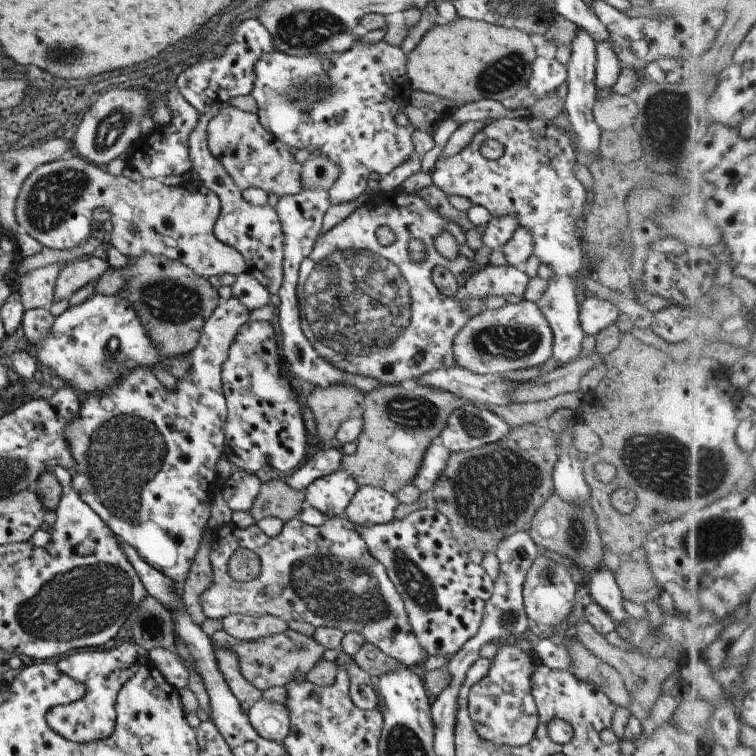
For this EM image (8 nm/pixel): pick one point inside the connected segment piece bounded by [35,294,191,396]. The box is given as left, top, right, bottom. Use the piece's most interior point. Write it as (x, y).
(76, 348)

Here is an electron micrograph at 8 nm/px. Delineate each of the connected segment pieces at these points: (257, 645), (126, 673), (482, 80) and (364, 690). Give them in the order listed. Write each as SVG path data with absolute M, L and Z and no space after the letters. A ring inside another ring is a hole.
M289 628L280 634L251 641L234 638L224 629L221 629L211 636L211 642L214 647L231 648L238 655L242 676L254 688L263 692L272 687L288 686L294 682L296 676L301 676L304 679L306 674L323 658L327 649L313 636L306 636Z
M124 641L113 650L82 650L80 653L62 658L57 663L60 672L82 682L86 686L86 695L77 702L52 707L45 714L47 725L69 741L89 743L106 740L115 729L115 700L119 688L138 672L139 666L138 652L133 641Z
M469 18L440 21L407 54L407 76L414 90L455 100L460 105L482 99L502 101L526 92L537 52L530 35L510 24Z
M340 650L336 664L339 668L344 667L349 676L349 691L352 702L365 711L374 710L377 705L377 696L374 690L374 678L364 672L353 660L350 655Z

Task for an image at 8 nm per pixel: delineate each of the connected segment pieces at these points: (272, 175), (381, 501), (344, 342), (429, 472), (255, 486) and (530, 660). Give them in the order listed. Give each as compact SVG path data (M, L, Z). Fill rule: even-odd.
M232 106L220 108L207 126L207 145L242 192L254 187L265 190L268 196L280 198L306 189L301 183L303 163L288 151L289 146L262 126L257 114Z
M364 485L350 500L344 516L354 526L387 523L394 519L394 511L398 505L393 494L378 487Z
M402 192L398 193L400 200L406 198L404 208L396 210L400 212L402 230L406 230L406 236L398 232L398 240L392 244L382 246L376 236L376 228L379 227L378 202L370 200L364 206L349 215L344 221L335 225L332 229L318 235L315 240L313 251L299 266L297 278L298 312L301 312L301 329L306 340L314 347L320 358L329 362L337 369L350 375L360 375L367 379L371 377L380 385L402 385L414 379L420 379L426 373L458 366L453 353L453 342L462 327L471 318L479 315L484 310L483 301L486 297L508 297L512 294L524 300L529 276L517 270L512 265L496 266L487 263L485 266L474 266L476 251L467 243L464 230L455 222L449 221L428 205L427 202L420 204L418 198L410 198ZM424 208L424 218L420 218L420 210ZM440 232L450 232L459 244L459 255L455 260L442 257L434 247L434 238ZM410 238L421 240L426 247L426 258L415 261L408 252ZM435 266L444 266L458 280L458 290L454 296L444 296L432 282L432 269ZM470 270L470 278L465 280L463 272ZM460 302L466 302L468 310L460 308Z
M433 440L424 451L415 477L411 482L421 492L434 487L442 469L446 466L450 451L439 441Z
M234 469L228 477L224 498L232 511L249 512L262 485L255 473Z
M511 642L500 643L486 676L471 686L469 715L475 731L497 745L521 747L534 738L539 714L532 696L533 672L540 662Z

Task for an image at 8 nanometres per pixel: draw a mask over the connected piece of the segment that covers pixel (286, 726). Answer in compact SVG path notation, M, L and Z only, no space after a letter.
M260 699L250 707L247 715L249 723L262 738L281 743L290 732L289 712L284 704Z

